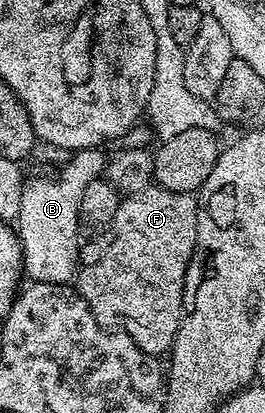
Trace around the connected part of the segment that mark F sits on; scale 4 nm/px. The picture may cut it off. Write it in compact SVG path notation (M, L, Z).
M154 183L149 188L139 191L138 193L130 193L121 197L119 207L115 211L115 219L113 220L113 231L109 238L109 246L94 265L81 265L79 272L75 277L75 288L80 293L83 300L87 303L87 307L91 307L91 315L95 315L98 323L105 326L106 329L120 331L126 333L132 341L139 346L145 353L154 355L165 355L172 350L173 340L177 334L177 328L181 326L181 315L187 300L187 290L185 288L185 276L187 275L187 267L189 260L193 254L195 247L195 239L197 238L197 199L194 194L180 193L179 191L167 191L162 189L160 185Z

